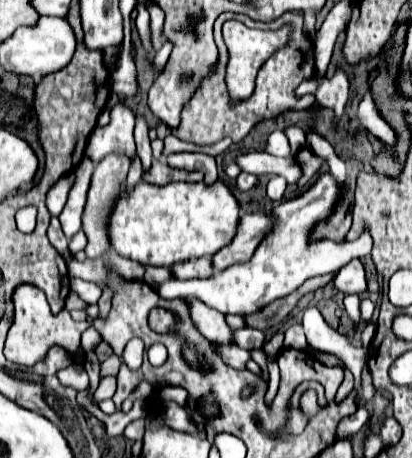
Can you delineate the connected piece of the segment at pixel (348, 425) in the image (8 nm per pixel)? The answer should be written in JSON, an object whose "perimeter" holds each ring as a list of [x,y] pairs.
{"perimeter":[[[357,409],[353,415],[341,419],[339,427],[337,427],[337,439],[345,439],[345,437],[353,437],[369,419],[367,409]]]}

